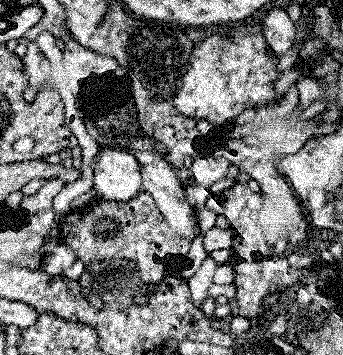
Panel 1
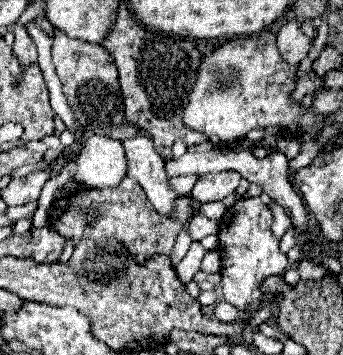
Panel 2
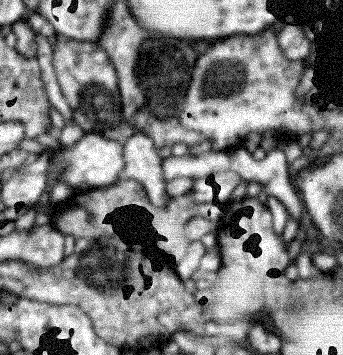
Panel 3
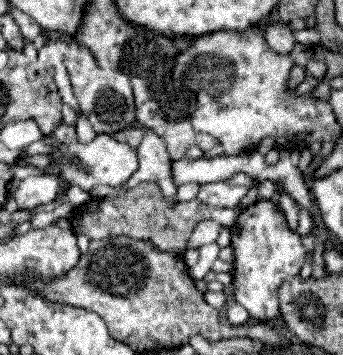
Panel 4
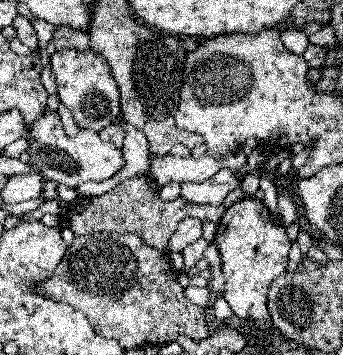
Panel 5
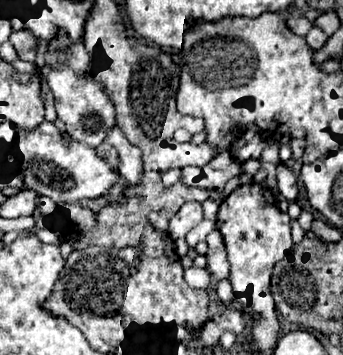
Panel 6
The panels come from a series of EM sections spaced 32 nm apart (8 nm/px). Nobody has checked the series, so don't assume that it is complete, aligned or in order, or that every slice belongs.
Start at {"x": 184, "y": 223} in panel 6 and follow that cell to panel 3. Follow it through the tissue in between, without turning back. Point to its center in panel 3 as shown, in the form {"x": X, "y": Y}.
{"x": 193, "y": 231}

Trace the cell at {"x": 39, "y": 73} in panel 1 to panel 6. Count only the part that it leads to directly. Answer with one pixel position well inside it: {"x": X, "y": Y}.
{"x": 25, "y": 44}

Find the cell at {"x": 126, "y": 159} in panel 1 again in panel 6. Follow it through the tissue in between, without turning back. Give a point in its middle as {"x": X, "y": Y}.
{"x": 65, "y": 171}

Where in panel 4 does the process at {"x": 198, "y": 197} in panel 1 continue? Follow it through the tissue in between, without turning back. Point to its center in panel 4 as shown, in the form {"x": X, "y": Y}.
{"x": 187, "y": 193}

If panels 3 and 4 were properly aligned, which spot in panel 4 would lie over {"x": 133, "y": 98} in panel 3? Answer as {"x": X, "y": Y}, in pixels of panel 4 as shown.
{"x": 147, "y": 101}

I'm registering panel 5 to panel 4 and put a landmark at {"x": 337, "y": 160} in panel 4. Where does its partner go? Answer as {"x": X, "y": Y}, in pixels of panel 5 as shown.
{"x": 323, "y": 157}

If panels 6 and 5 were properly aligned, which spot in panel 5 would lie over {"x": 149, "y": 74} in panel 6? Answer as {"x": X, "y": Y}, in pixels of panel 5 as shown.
{"x": 152, "y": 58}

